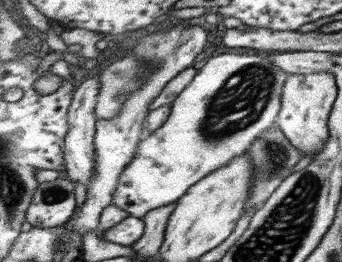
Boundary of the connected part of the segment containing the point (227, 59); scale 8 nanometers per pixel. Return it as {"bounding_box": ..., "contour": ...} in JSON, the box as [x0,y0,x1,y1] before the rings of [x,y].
{"bounding_box":[112,53,289,217],"contour":[[[222,53],[210,57],[207,62],[197,70],[197,75],[195,75],[194,80],[185,88],[185,91],[182,91],[179,97],[172,103],[171,113],[165,124],[137,145],[137,151],[135,151],[135,155],[133,155],[131,164],[125,167],[125,171],[123,171],[121,177],[119,177],[119,186],[117,186],[117,190],[115,190],[112,205],[125,209],[125,211],[128,211],[133,217],[145,217],[145,215],[153,211],[153,209],[165,208],[166,206],[175,204],[181,197],[186,196],[190,189],[193,188],[195,184],[198,184],[199,181],[229,166],[229,163],[231,163],[235,157],[245,156],[246,152],[255,144],[255,141],[258,141],[259,137],[263,136],[263,133],[277,125],[277,119],[282,111],[283,90],[285,89],[287,78],[289,78],[289,73],[283,71],[279,65],[275,65],[267,56],[260,57],[259,55]]]}

